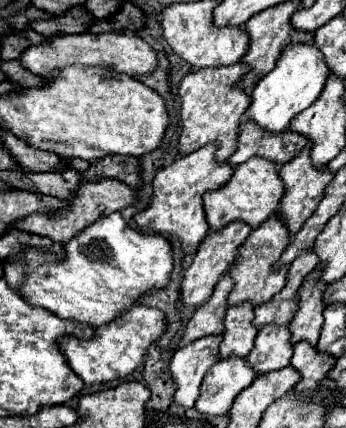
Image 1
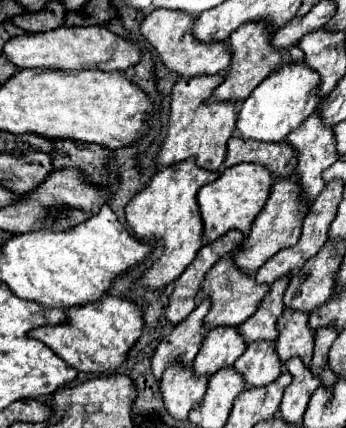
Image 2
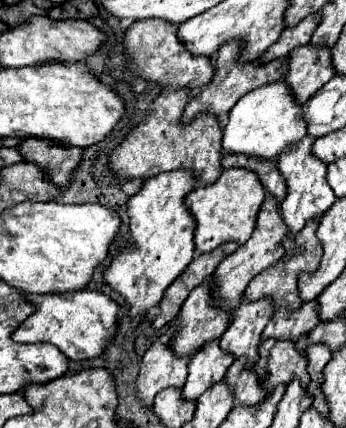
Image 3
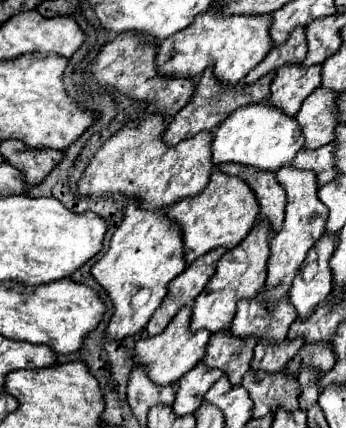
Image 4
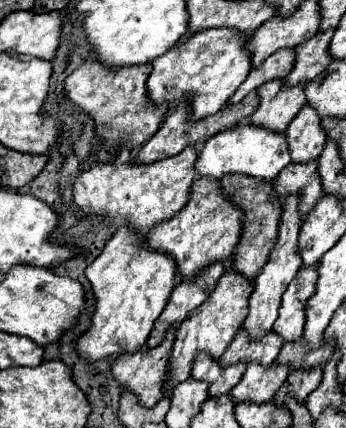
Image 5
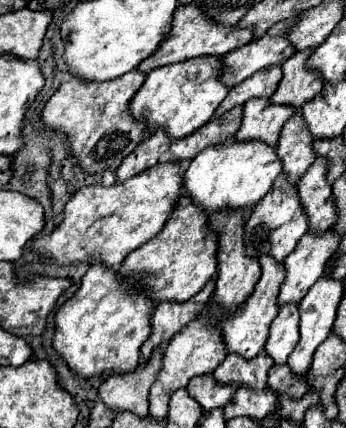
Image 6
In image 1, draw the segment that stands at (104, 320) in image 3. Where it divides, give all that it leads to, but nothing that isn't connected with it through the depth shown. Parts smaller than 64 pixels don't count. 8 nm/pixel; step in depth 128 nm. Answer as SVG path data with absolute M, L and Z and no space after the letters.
M134 304L126 314L118 316L106 326L96 328L94 338L78 340L74 336L66 336L60 340L60 348L68 358L70 368L86 382L86 384L104 384L112 380L120 380L130 376L144 364L148 348L166 332L166 314L158 308L148 308L142 304Z

